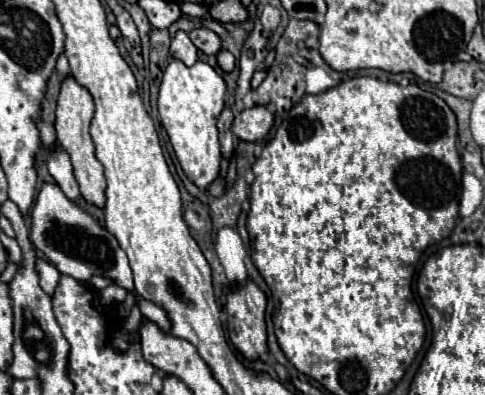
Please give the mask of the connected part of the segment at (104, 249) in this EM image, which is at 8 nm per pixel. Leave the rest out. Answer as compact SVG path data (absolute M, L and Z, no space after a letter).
M45 183L39 191L37 201L31 207L31 235L29 237L35 249L45 253L45 257L59 269L59 273L75 277L77 281L89 281L91 275L111 279L115 285L133 293L135 303L139 305L141 313L147 319L155 321L163 331L169 331L171 323L167 319L167 313L155 303L145 301L143 297L135 295L133 275L127 263L127 255L123 253L115 237L107 233L101 225L97 225L97 221L91 215L87 215L79 205L71 203L55 183Z

